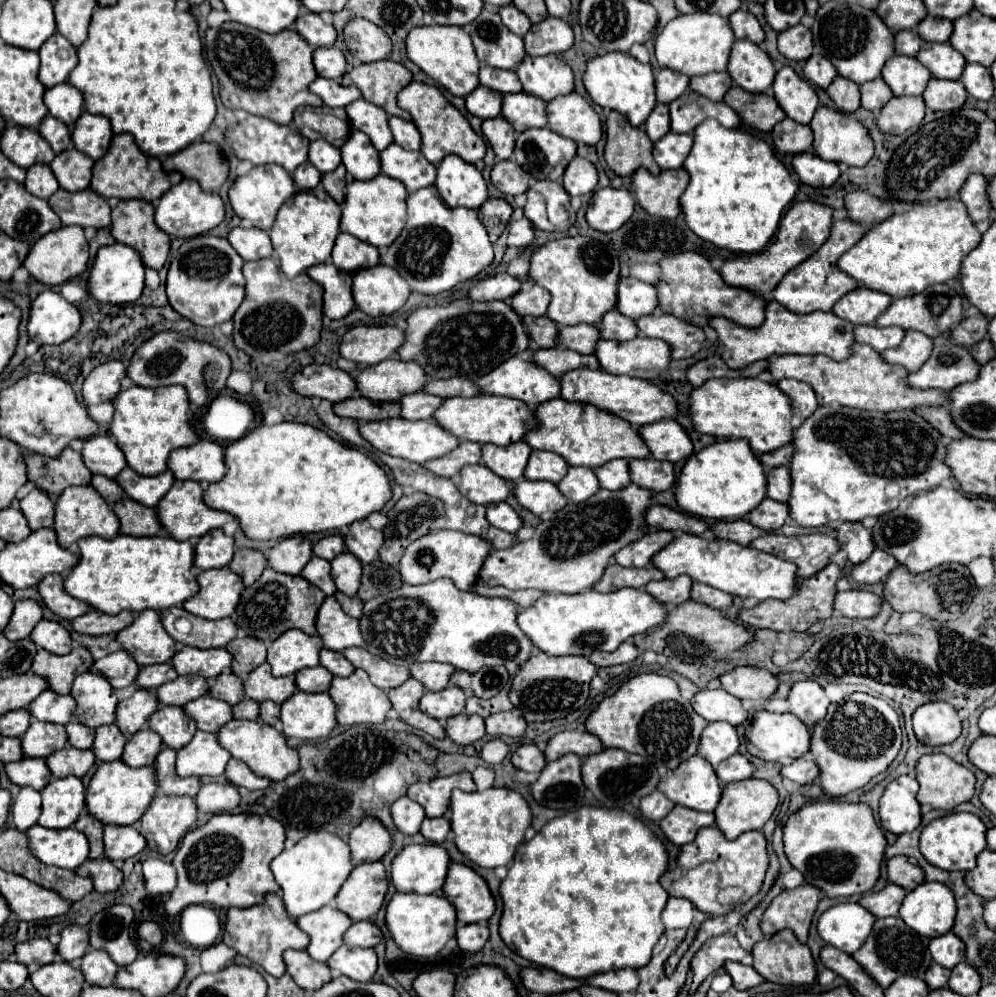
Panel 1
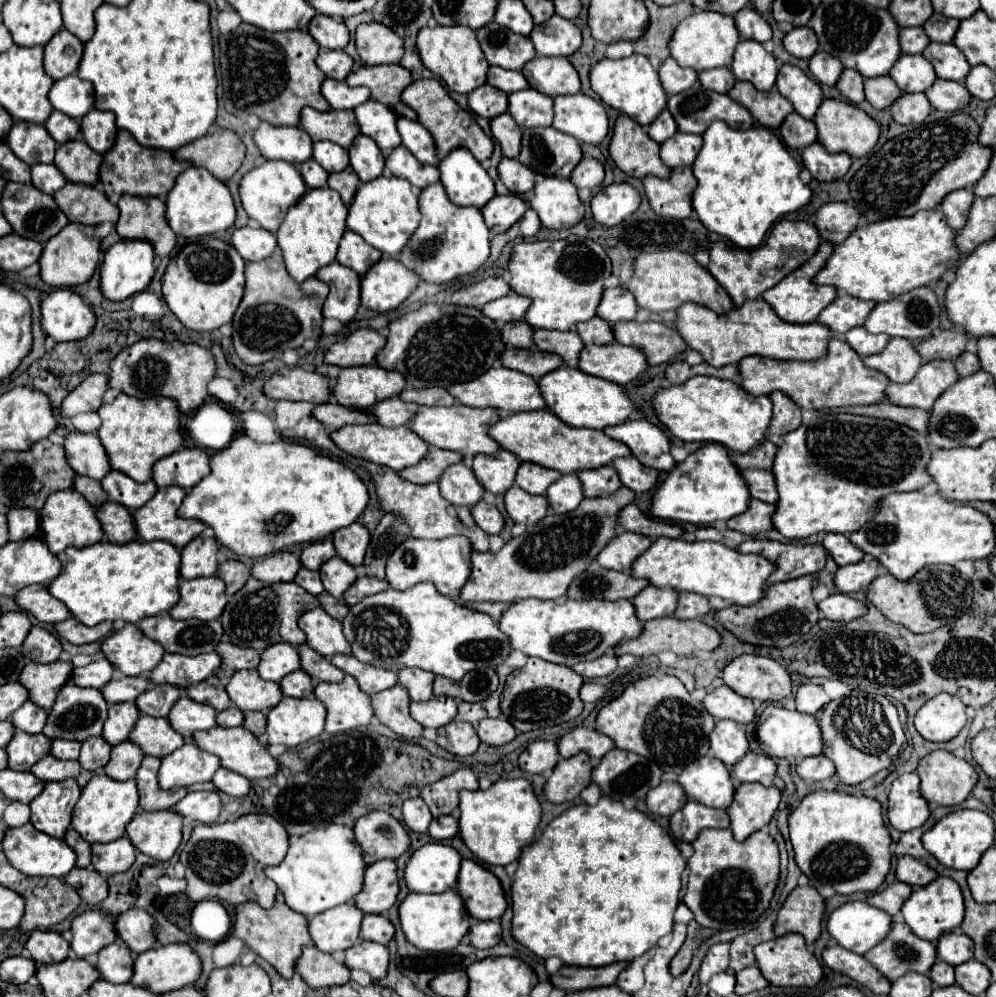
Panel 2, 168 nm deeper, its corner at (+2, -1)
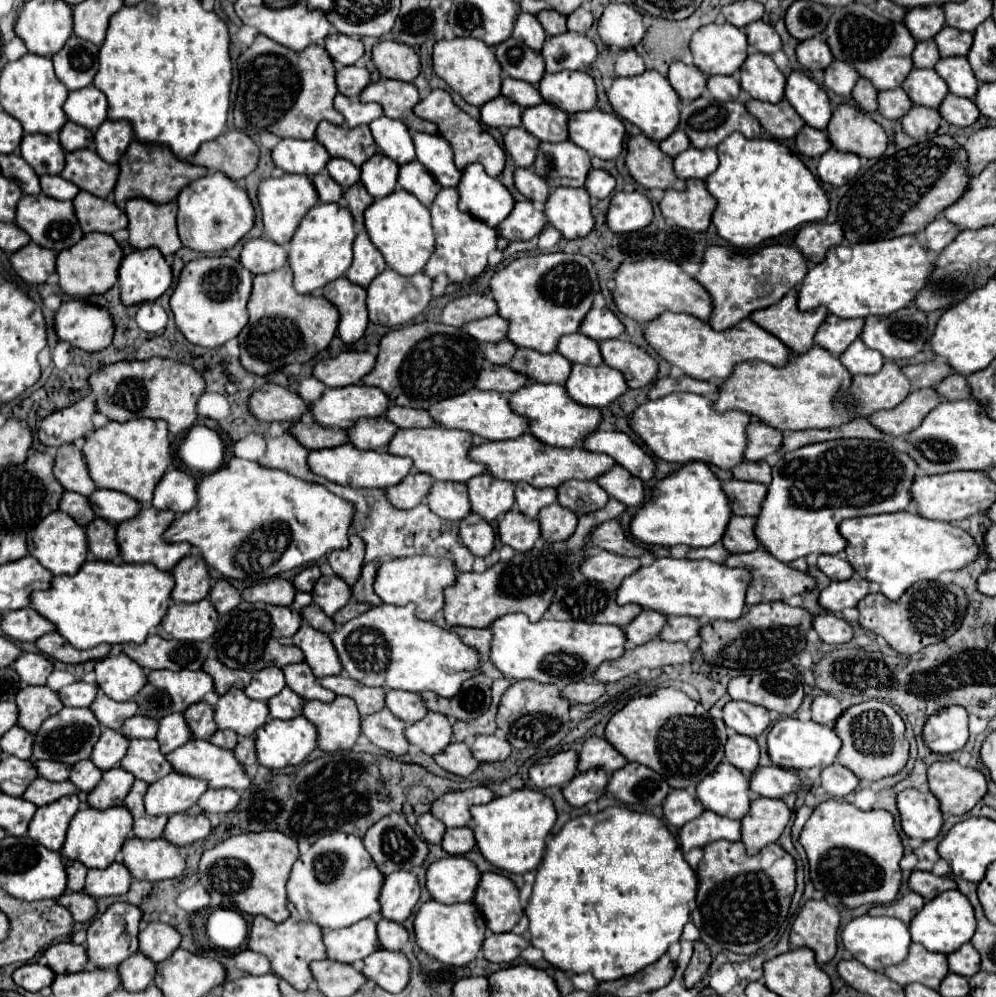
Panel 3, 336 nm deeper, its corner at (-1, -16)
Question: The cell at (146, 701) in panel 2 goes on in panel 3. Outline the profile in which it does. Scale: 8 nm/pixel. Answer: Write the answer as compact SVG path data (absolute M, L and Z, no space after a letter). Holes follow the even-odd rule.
M132 716L122 724L120 732L130 740L134 740L134 738L150 740L156 736L156 720L146 720L146 716Z

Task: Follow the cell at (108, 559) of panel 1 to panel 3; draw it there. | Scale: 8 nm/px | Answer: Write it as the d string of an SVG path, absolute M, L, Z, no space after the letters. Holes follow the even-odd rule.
M86 560L74 576L54 576L48 590L32 592L30 604L78 650L88 650L102 642L142 644L166 614L172 588L174 578L170 572L162 572L154 564Z

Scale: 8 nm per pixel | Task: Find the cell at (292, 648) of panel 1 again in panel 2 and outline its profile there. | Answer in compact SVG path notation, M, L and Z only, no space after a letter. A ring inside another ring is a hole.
M275 643L261 653L261 663L257 667L259 675L267 681L281 681L285 675L301 669L301 657L295 645Z

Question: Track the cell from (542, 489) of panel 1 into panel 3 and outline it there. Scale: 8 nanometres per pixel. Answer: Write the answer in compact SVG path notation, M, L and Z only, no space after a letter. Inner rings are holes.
M514 508L506 512L498 524L500 542L514 548L516 552L532 550L532 546L540 538L538 532L538 520L526 520L520 512L514 512Z

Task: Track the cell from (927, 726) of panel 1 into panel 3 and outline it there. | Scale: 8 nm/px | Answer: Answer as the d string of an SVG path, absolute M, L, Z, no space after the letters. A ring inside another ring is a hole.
M962 706L942 708L924 724L924 742L936 754L960 750L968 736L968 712Z

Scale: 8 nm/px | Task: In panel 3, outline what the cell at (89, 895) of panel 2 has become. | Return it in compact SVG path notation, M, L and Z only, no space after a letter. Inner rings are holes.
M64 892L56 902L72 914L74 922L90 922L96 914L96 900L86 896L86 892Z

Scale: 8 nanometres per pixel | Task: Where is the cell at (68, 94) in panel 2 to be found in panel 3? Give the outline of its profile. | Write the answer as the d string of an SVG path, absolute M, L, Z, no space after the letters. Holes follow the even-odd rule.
M96 86L72 90L64 104L64 112L68 114L68 118L90 130L96 130L108 118L106 110L106 96Z

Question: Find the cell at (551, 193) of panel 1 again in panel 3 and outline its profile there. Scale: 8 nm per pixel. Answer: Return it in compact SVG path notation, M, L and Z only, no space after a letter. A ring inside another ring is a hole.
M556 188L546 202L544 214L564 238L572 240L590 234L594 228L590 208L590 194L586 188Z

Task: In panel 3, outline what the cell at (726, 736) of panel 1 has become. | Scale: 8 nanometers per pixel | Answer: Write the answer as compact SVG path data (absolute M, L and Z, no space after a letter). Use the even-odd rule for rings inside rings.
M734 734L726 742L726 760L734 764L738 770L752 774L758 768L758 758L760 758L760 748L754 738Z

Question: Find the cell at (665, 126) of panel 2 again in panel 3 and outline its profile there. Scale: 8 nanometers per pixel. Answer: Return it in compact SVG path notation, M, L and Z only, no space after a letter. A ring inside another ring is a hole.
M676 130L672 136L668 136L666 140L660 142L660 148L662 148L662 152L666 152L668 156L674 158L680 152L684 152L686 148L690 148L690 138L682 130Z

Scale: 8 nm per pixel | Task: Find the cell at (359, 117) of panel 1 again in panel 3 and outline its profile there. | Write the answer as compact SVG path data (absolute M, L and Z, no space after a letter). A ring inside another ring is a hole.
M380 116L370 124L372 136L382 154L394 158L416 158L414 142L410 130L404 122L392 120L388 116Z

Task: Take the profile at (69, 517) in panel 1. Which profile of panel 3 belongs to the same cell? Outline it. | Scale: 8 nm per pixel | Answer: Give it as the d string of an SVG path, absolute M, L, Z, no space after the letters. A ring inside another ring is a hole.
M56 510L50 516L46 516L46 520L40 520L36 524L36 528L32 530L32 534L26 538L26 542L30 544L28 554L34 556L54 576L62 576L62 574L72 576L86 562L86 554L88 554L86 532L84 532L84 528L74 524L74 520L70 520L70 516L66 516L66 512Z

